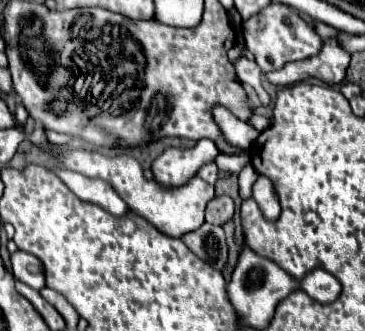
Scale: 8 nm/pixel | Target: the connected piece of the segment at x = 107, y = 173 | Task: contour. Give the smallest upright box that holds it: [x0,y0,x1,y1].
[57,149,215,237]

